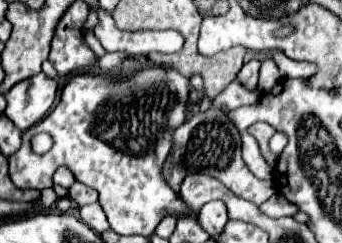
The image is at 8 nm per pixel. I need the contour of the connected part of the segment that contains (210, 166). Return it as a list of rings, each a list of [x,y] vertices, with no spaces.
[[[237,78],[211,100],[211,106],[207,112],[195,112],[189,120],[185,120],[183,126],[179,126],[173,134],[173,148],[169,154],[169,160],[165,162],[163,176],[169,180],[169,186],[179,192],[181,180],[191,172],[209,172],[217,180],[221,180],[235,196],[255,202],[257,206],[263,204],[267,198],[271,198],[277,190],[273,182],[265,182],[255,178],[249,168],[245,166],[241,158],[241,134],[231,124],[231,118],[227,116],[227,110],[235,110],[245,104],[253,104],[259,100],[259,90],[247,90]]]

